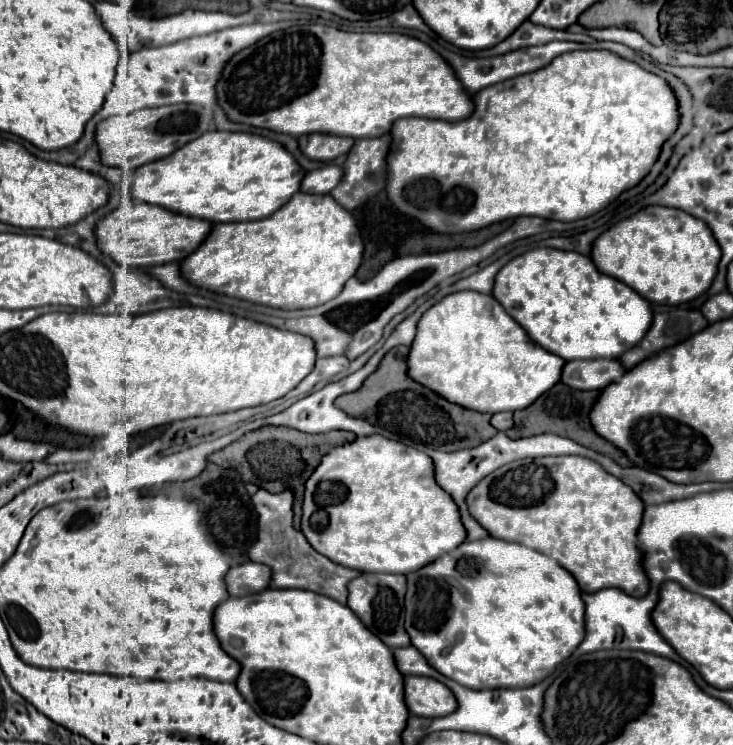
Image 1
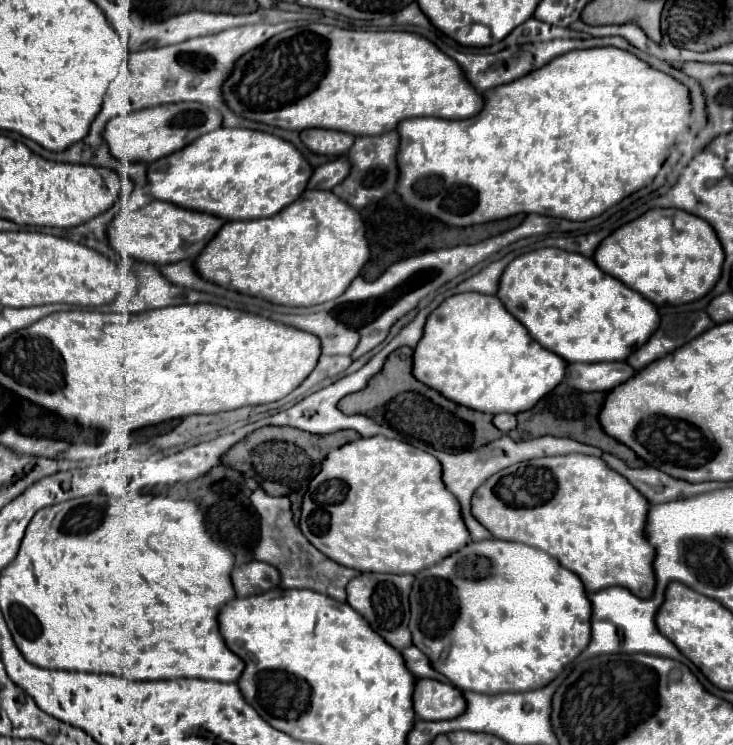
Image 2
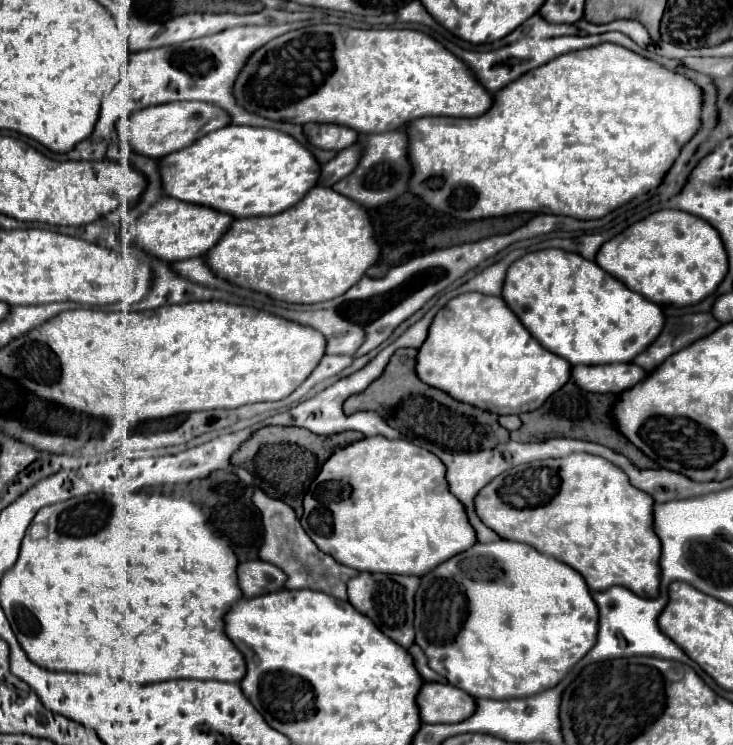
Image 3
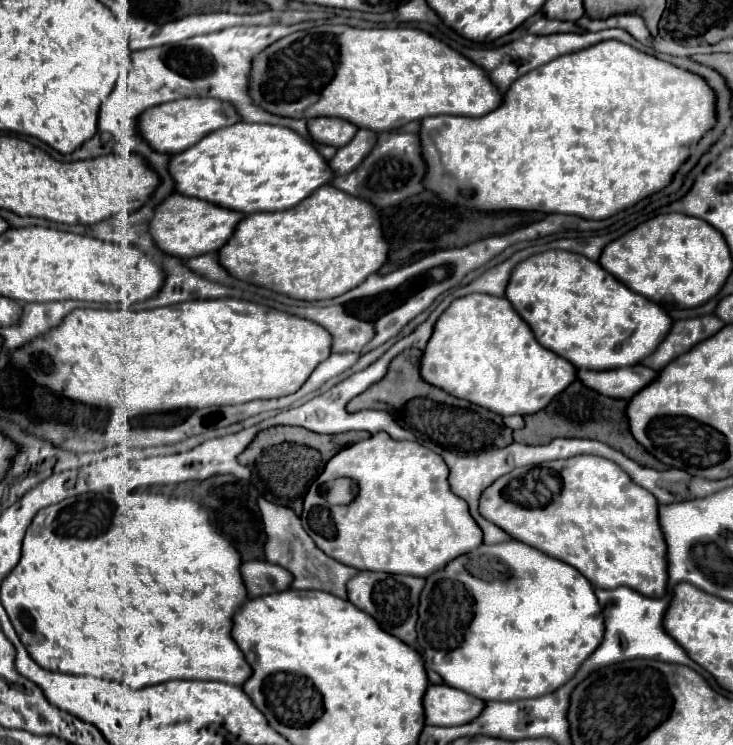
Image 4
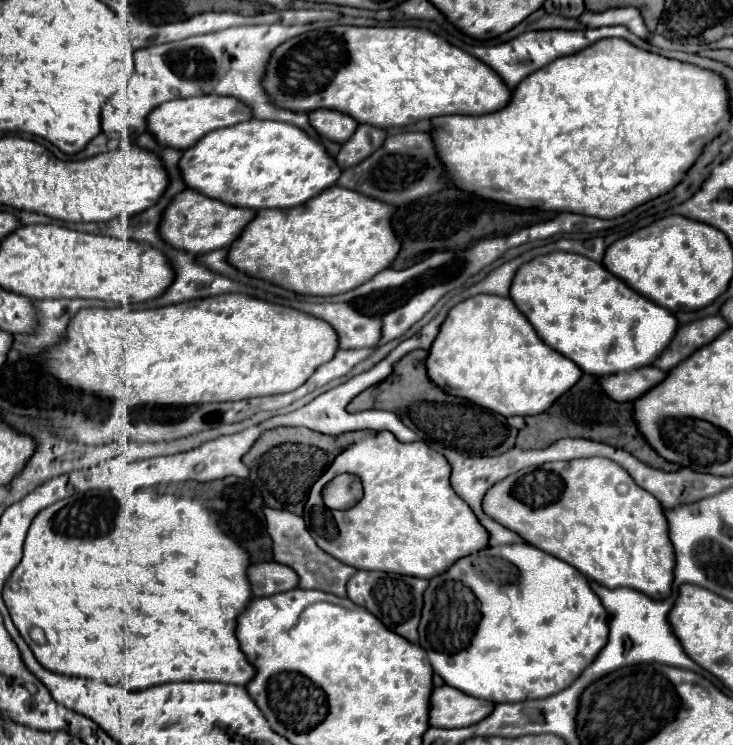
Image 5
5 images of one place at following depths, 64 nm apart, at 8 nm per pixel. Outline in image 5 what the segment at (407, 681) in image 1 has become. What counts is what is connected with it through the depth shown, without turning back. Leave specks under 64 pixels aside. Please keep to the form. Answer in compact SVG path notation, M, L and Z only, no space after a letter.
M438 686L430 696L430 726L464 728L480 722L492 712L494 704L468 696L452 686Z

